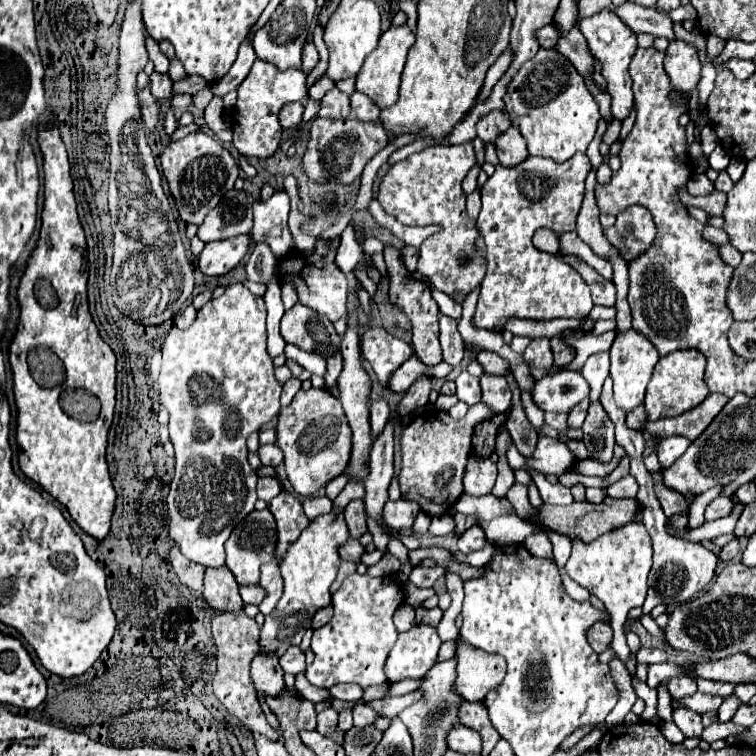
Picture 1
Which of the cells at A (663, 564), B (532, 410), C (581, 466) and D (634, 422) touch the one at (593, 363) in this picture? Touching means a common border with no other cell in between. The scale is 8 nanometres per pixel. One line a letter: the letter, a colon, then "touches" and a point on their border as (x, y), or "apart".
A: touches (602, 386)
B: apart
C: apart
D: apart

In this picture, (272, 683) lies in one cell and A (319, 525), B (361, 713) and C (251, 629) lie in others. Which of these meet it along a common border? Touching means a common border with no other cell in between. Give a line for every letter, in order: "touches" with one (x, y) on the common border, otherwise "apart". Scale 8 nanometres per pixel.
A: touches (269, 653)
B: apart
C: touches (257, 695)

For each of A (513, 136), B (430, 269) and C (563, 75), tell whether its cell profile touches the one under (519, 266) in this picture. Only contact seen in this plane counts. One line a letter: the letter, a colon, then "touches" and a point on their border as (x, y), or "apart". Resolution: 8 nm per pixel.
A: touches (514, 165)
B: touches (485, 270)
C: touches (555, 160)

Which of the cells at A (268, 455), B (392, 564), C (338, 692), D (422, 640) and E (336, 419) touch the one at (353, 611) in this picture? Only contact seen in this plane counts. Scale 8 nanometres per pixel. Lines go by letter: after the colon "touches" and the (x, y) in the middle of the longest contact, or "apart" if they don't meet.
A: apart
B: touches (377, 577)
C: touches (347, 683)
D: touches (386, 658)
E: apart

